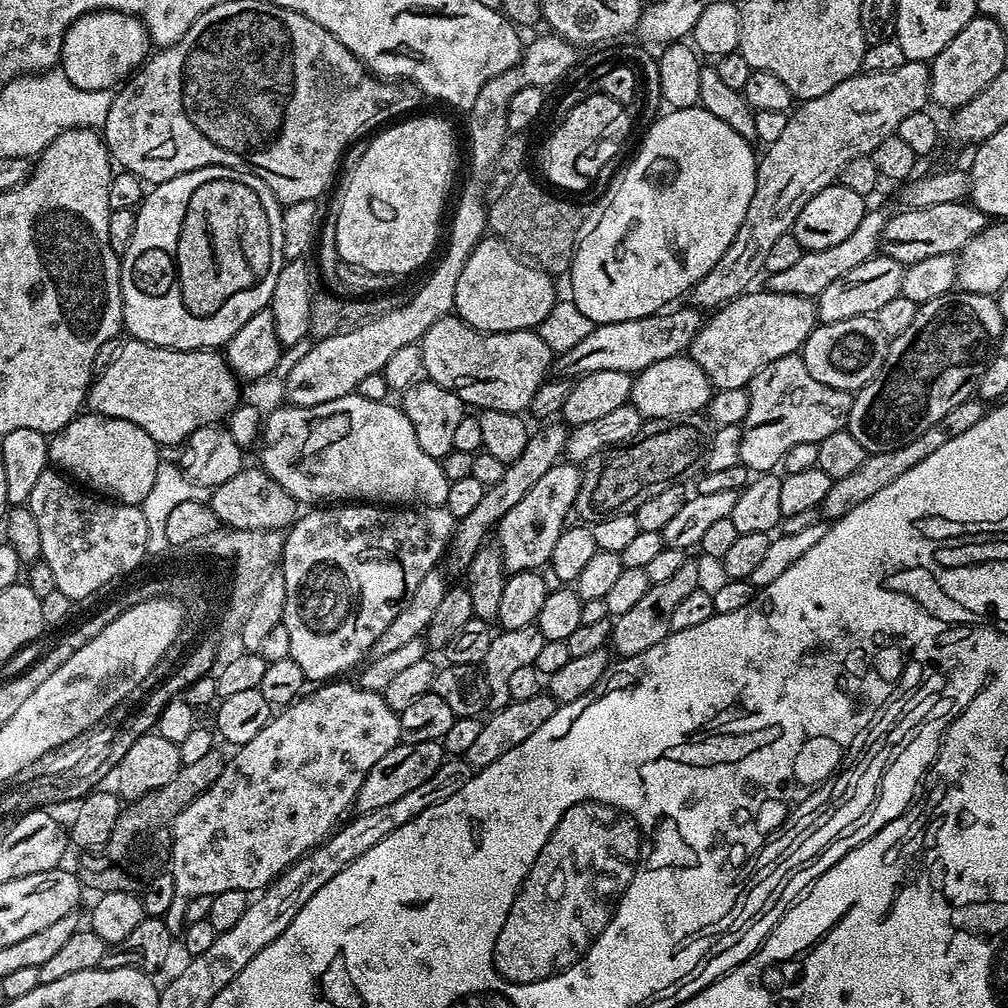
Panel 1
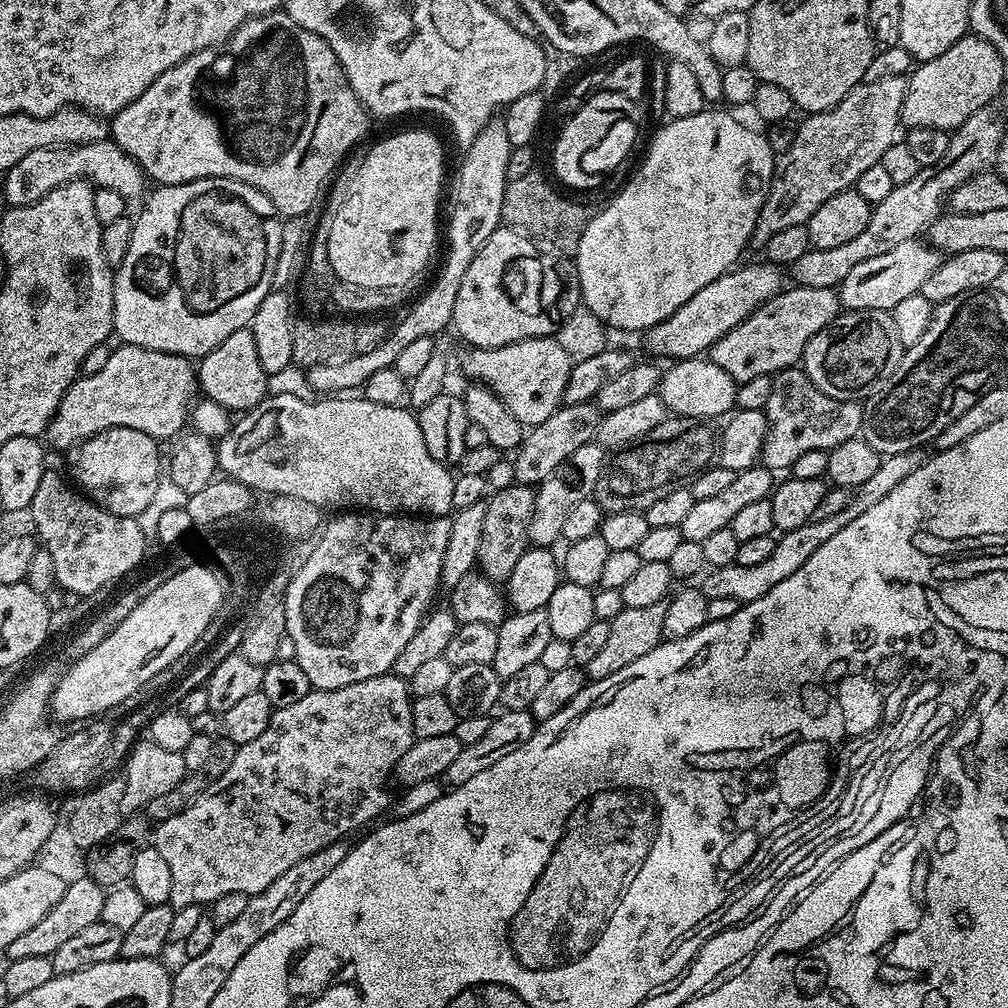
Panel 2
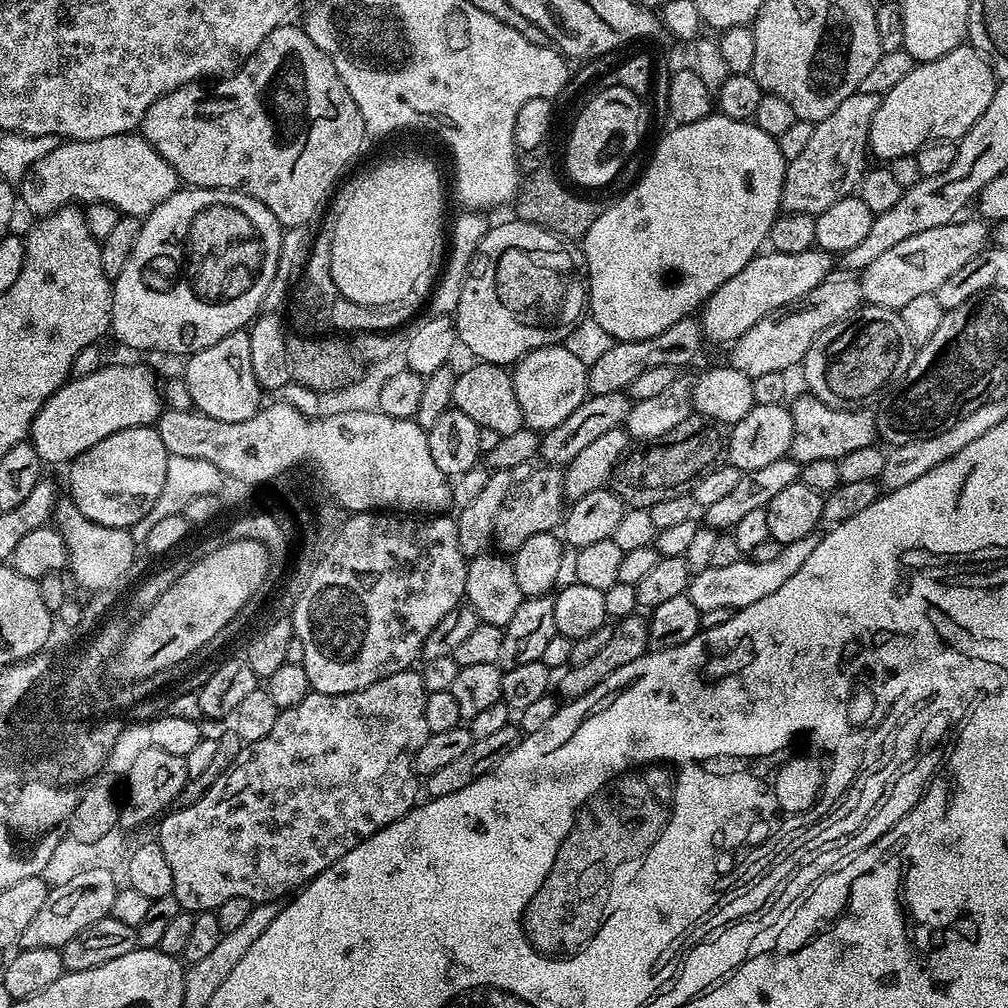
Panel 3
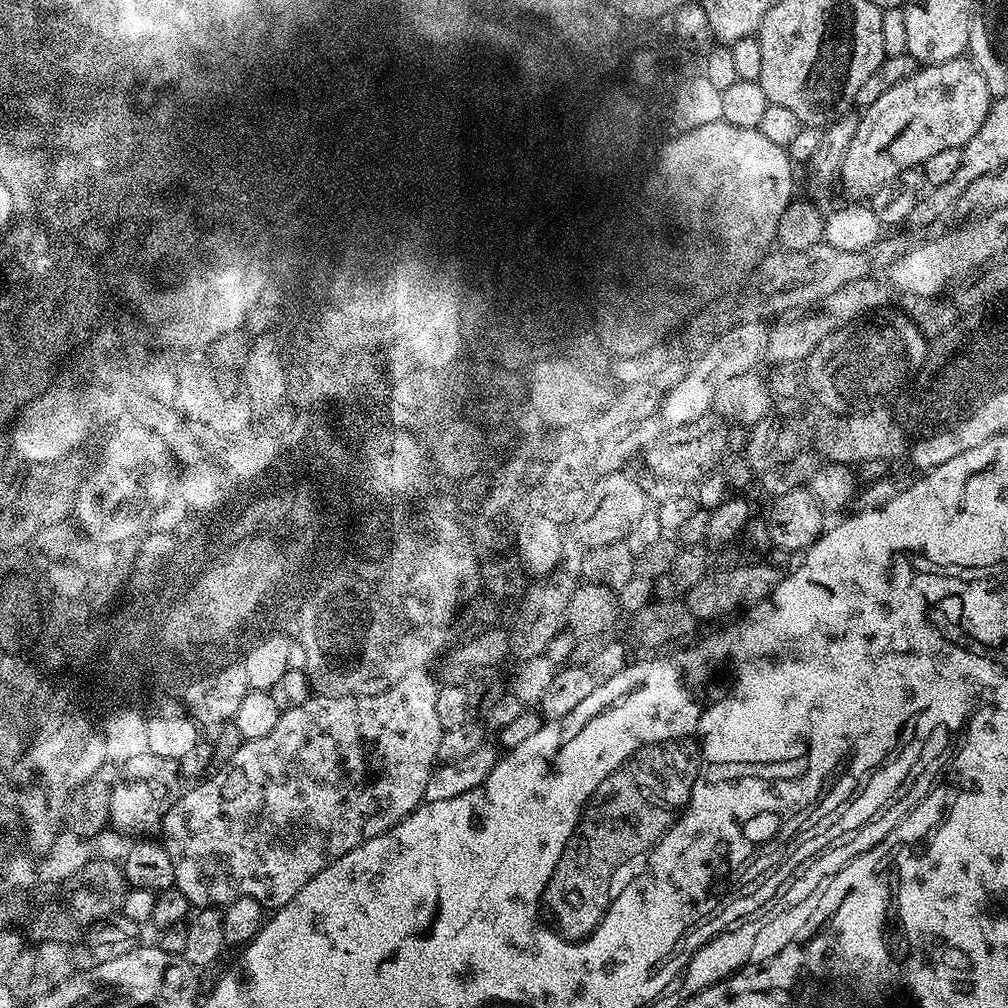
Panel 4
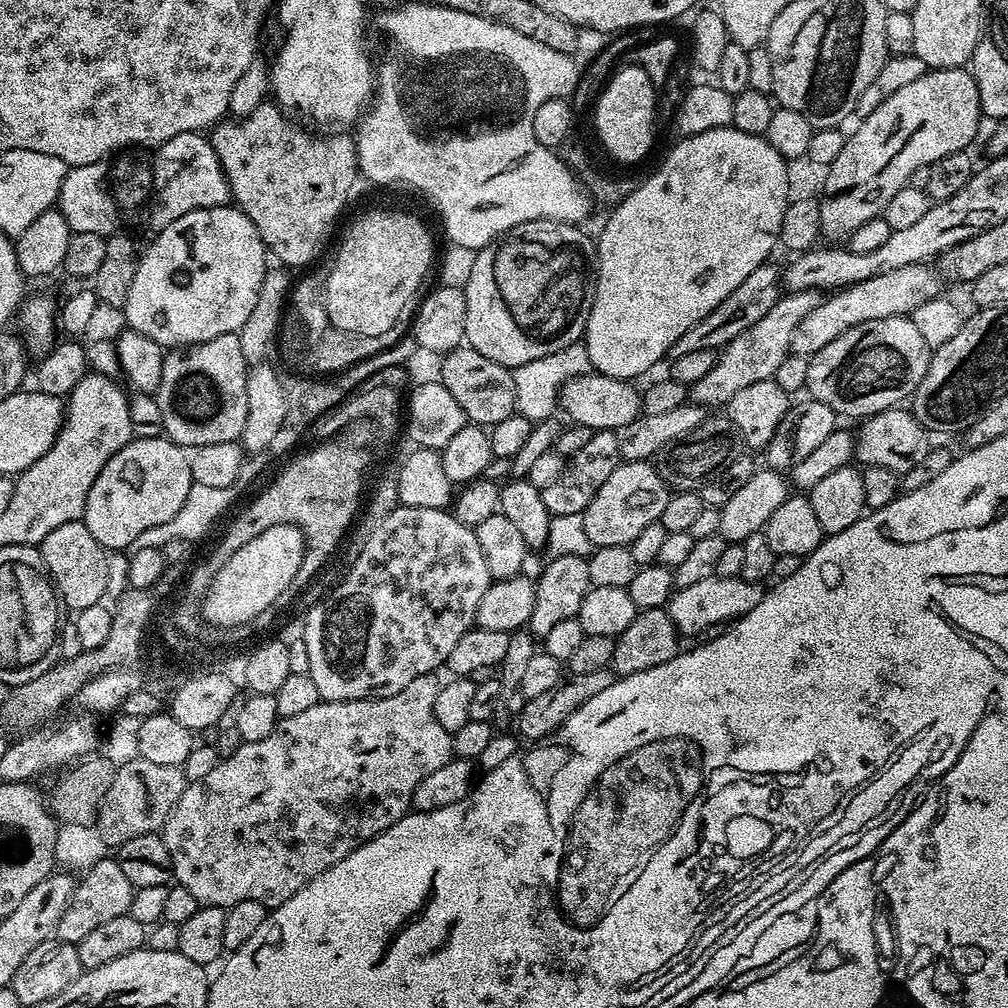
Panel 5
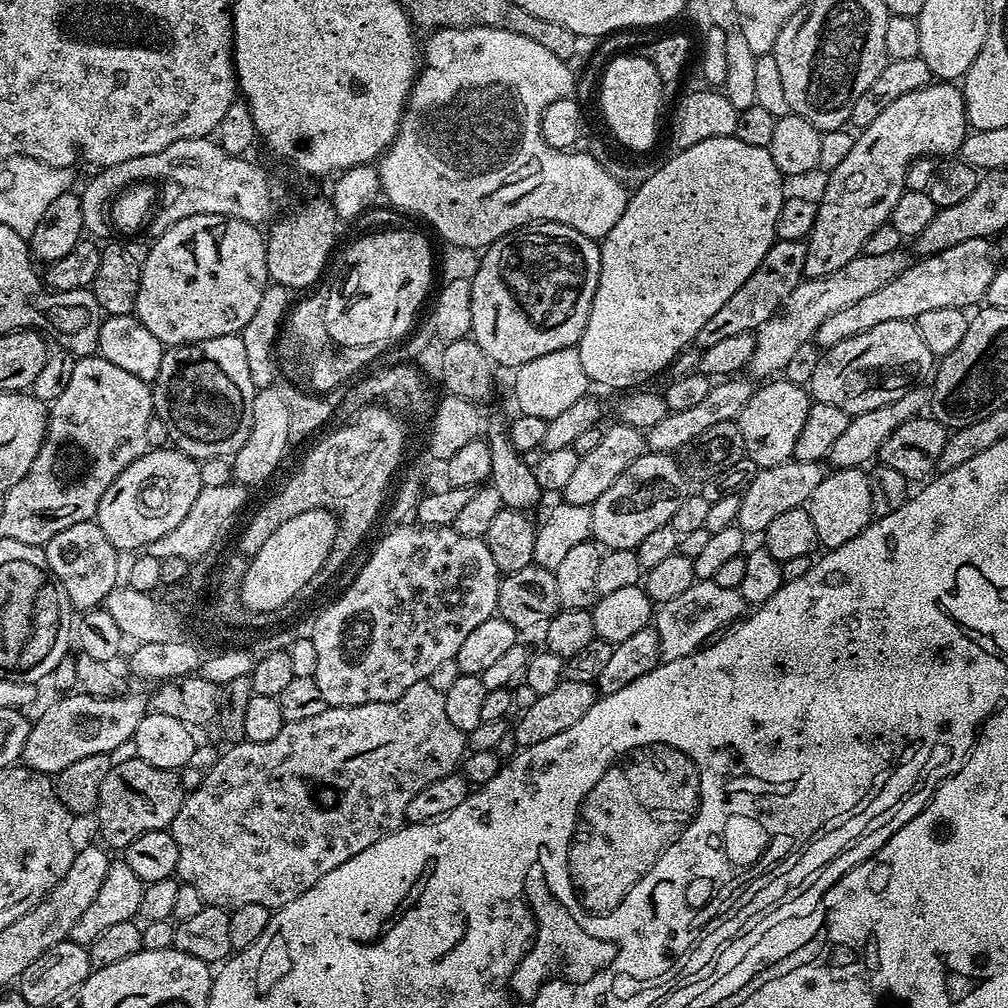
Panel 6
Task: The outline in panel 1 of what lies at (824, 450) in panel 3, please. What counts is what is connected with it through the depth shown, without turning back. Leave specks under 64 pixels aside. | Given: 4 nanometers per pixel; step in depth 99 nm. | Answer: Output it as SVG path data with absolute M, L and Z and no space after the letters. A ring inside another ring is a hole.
M800 354L777 358L775 362L762 366L762 370L758 370L758 374L754 374L754 378L748 383L747 389L750 410L746 410L742 425L740 463L752 474L768 474L779 469L786 450L799 446L802 442L819 444L822 438L845 431L850 418L853 393L834 390L834 386L822 386L822 382L818 382L818 378L812 377L810 370L806 370L806 362Z

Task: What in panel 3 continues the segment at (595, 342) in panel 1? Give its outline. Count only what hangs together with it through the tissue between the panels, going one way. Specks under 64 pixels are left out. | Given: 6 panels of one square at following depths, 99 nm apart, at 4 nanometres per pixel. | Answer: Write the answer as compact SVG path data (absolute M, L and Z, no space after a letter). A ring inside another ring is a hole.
M813 247L809 252L802 254L782 254L771 250L761 251L734 278L726 278L718 290L698 312L700 329L704 331L705 341L716 344L731 345L733 340L742 338L754 322L762 322L771 312L779 312L798 302L814 286L818 286L823 280L833 275L832 260L833 253L822 252Z

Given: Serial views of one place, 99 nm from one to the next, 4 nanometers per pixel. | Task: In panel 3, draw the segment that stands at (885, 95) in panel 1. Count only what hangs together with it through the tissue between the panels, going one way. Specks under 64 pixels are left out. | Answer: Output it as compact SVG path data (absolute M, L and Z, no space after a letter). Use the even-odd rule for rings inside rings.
M855 92L830 118L815 121L810 142L806 142L798 158L787 161L784 170L784 185L780 207L786 212L819 216L822 210L834 206L842 198L857 191L864 177L866 163L864 156L869 155L868 131L870 122L880 105L880 97L865 92Z

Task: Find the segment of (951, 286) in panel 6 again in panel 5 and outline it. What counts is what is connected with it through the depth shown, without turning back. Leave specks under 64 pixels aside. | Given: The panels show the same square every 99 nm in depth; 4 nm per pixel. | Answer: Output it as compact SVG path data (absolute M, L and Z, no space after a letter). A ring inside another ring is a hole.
M931 263L902 266L902 270L889 270L886 274L878 274L866 282L851 284L848 288L833 291L827 295L802 322L798 322L798 330L794 330L791 355L811 358L838 338L838 334L846 334L854 326L862 326L862 322L874 322L878 318L894 318L895 316L911 317L922 302L930 302L941 295L941 273Z

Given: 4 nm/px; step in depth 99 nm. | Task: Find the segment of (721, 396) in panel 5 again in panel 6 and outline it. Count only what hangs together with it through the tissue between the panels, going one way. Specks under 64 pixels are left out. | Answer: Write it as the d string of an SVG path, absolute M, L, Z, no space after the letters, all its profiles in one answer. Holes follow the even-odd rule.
M903 251L873 256L861 254L846 262L846 266L834 270L834 274L813 280L807 278L801 280L786 297L784 307L779 313L771 316L761 328L756 329L754 333L756 348L752 351L750 361L750 371L753 372L751 375L772 378L783 373L786 362L790 362L791 356L798 351L798 346L809 343L820 329L822 322L830 318L830 314L850 306L853 302L858 302L861 298L866 298L869 294L874 294L874 290L886 286L886 282L898 278L898 274L902 274L910 263L909 257L906 258L904 255Z

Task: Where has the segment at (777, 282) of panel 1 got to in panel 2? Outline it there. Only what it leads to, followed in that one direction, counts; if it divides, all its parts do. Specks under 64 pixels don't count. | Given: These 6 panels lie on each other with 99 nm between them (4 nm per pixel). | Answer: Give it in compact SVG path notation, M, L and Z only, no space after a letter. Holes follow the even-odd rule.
M991 107L978 110L962 122L950 135L950 146L946 146L946 154L942 162L934 162L934 166L920 168L910 182L895 185L887 198L874 205L870 214L870 222L866 222L866 230L858 234L843 246L830 246L830 250L812 248L798 262L790 266L790 276L799 286L815 288L836 288L858 262L866 262L866 258L878 258L878 254L886 254L886 250L894 250L907 240L919 237L927 231L929 225L945 211L948 195L966 178L974 178L974 174L985 171L995 161L996 151L1000 148L1000 140L1006 134L1006 128L1000 125L998 117L992 113Z

